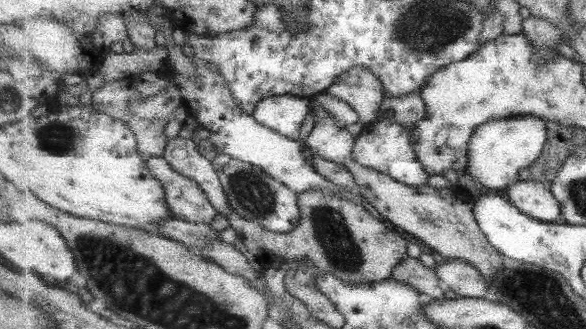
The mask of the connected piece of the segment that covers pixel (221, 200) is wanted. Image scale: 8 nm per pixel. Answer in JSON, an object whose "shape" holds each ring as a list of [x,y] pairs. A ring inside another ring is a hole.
{"shape":[[[179,134],[169,140],[163,156],[173,169],[197,181],[222,214],[230,212],[229,196],[213,162],[199,153],[198,144],[191,137]]]}

